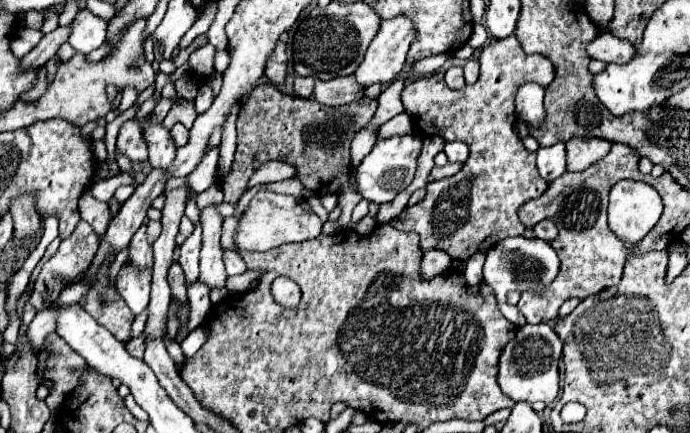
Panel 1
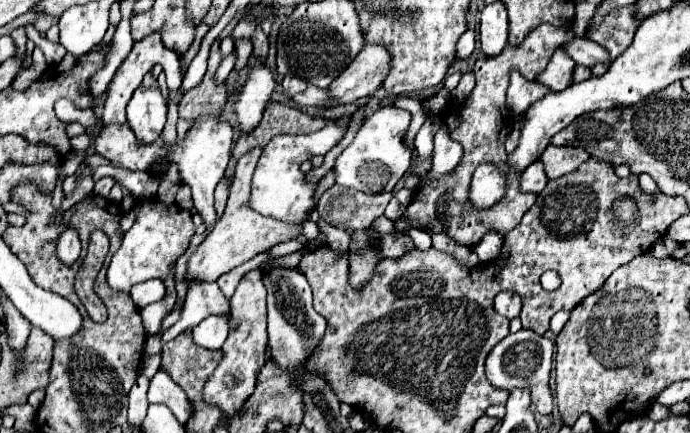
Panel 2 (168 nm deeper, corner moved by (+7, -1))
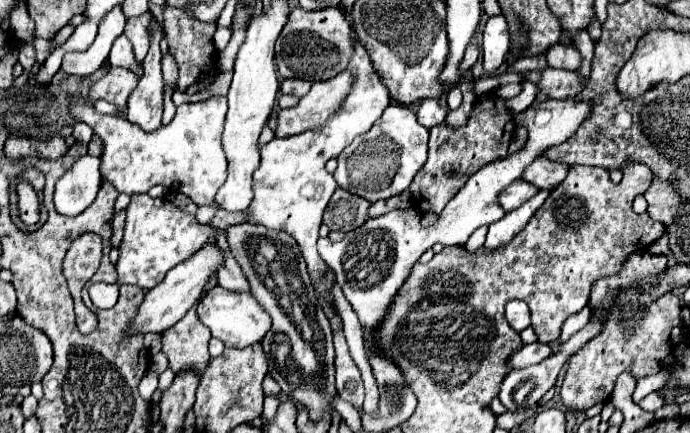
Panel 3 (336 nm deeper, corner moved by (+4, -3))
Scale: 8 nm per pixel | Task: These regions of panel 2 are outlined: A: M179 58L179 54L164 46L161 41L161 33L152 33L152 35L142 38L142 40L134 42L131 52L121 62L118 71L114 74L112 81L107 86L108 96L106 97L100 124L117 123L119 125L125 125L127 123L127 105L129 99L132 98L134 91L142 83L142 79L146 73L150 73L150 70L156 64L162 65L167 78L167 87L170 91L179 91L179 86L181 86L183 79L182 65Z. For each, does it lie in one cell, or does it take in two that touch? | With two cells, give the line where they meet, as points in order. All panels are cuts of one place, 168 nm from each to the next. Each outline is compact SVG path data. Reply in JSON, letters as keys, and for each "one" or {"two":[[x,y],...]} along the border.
{"A":"one"}

